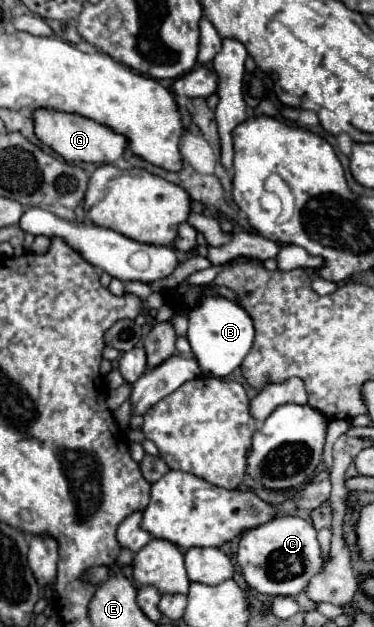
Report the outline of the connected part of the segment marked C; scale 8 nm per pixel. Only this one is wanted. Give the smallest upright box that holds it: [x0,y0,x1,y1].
[238,515,324,597]

